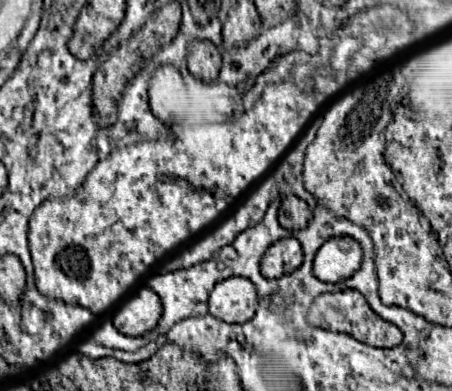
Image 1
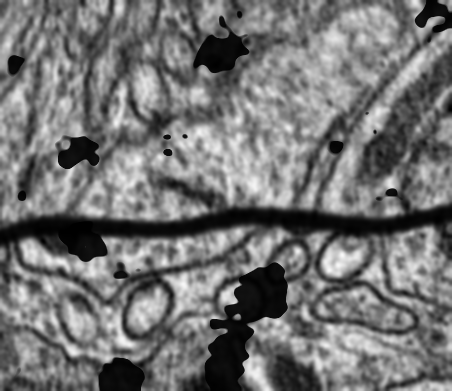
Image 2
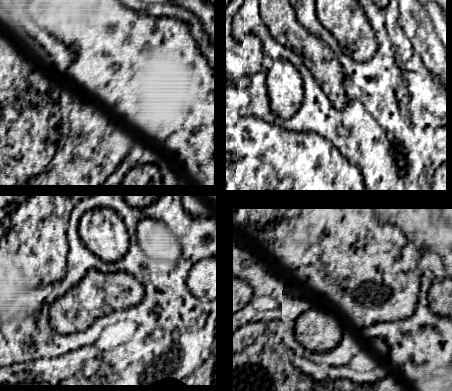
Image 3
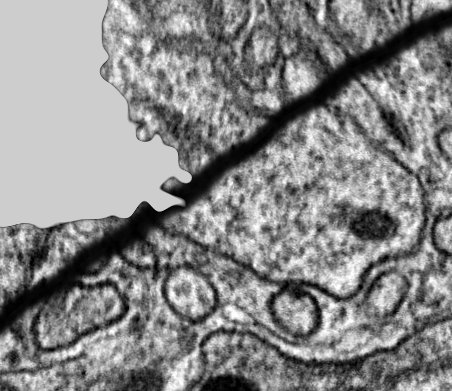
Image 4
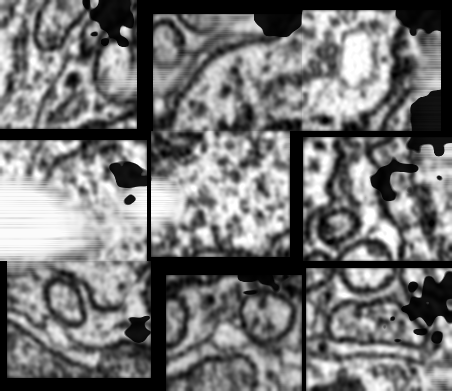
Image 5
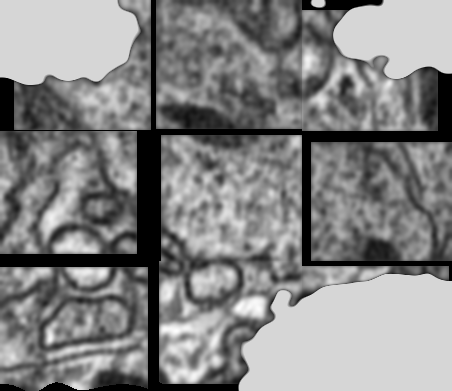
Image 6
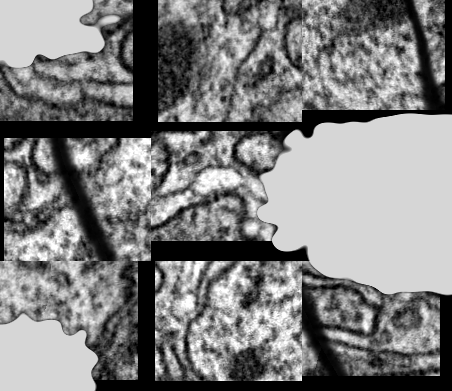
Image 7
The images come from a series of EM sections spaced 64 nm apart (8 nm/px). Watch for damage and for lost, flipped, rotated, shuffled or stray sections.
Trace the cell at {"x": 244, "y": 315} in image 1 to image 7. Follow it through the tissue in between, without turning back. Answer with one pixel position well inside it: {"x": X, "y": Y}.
{"x": 263, "y": 152}

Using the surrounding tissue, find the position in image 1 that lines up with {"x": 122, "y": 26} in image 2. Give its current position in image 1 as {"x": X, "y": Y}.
{"x": 139, "y": 28}

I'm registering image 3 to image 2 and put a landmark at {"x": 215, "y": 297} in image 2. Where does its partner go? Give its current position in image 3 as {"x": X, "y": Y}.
{"x": 253, "y": 294}

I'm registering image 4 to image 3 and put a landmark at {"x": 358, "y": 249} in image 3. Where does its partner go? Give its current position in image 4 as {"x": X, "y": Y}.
{"x": 358, "y": 177}

